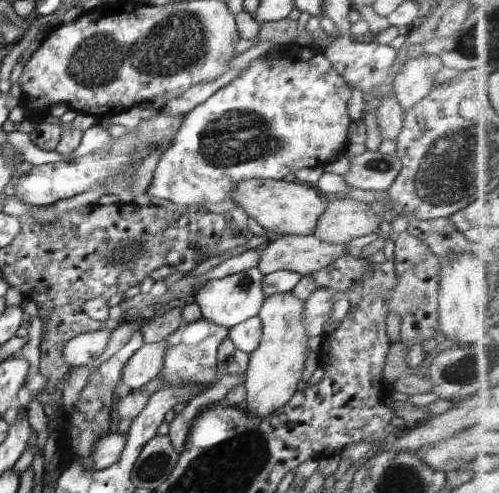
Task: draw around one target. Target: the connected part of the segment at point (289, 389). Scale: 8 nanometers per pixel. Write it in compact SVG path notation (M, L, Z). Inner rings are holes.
M292 292L266 296L257 317L262 323L262 338L258 348L249 354L244 389L246 400L242 412L264 417L280 409L290 401L297 391L303 376L304 362L308 354L308 335L304 329L305 301Z

